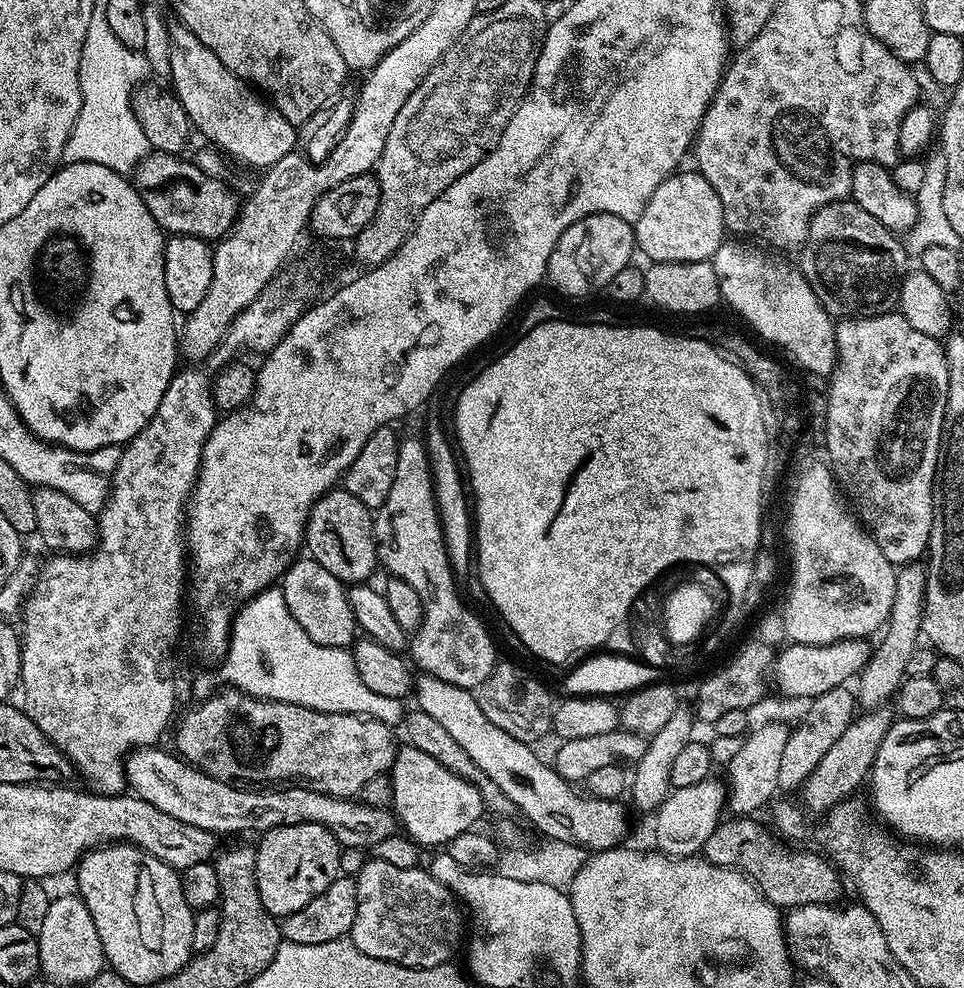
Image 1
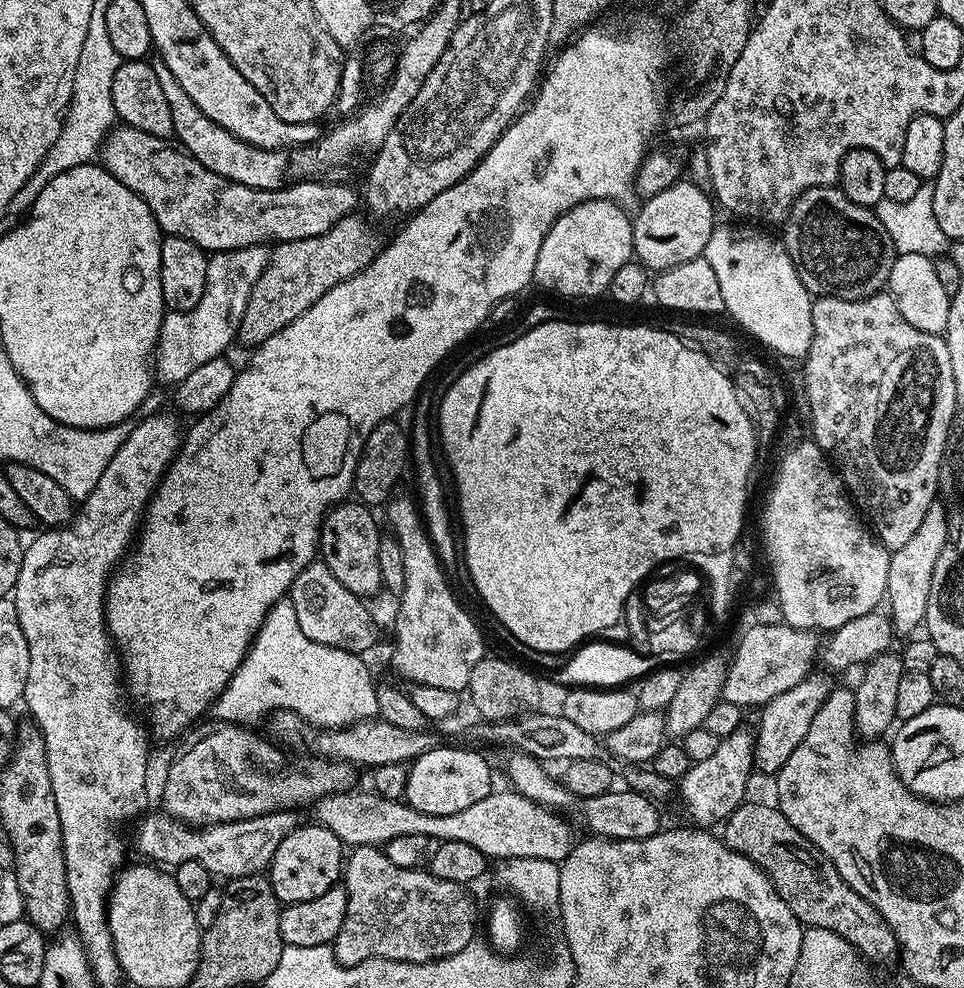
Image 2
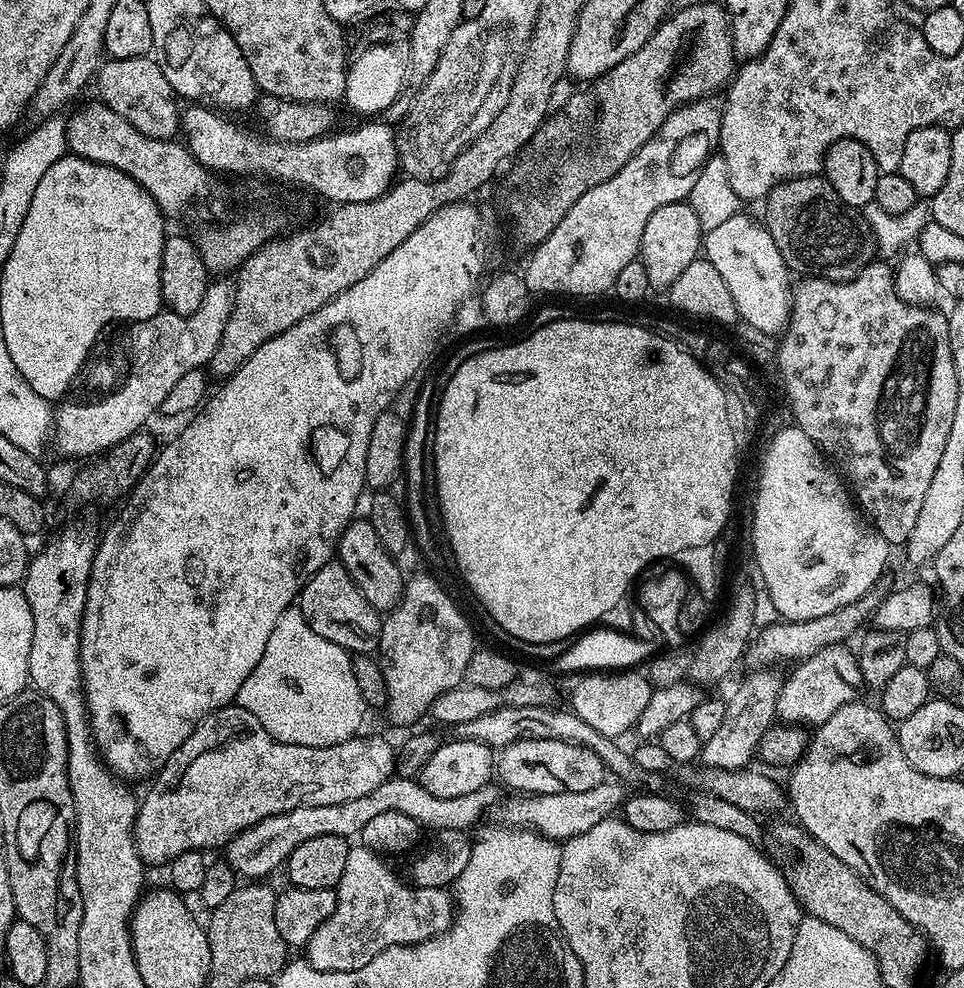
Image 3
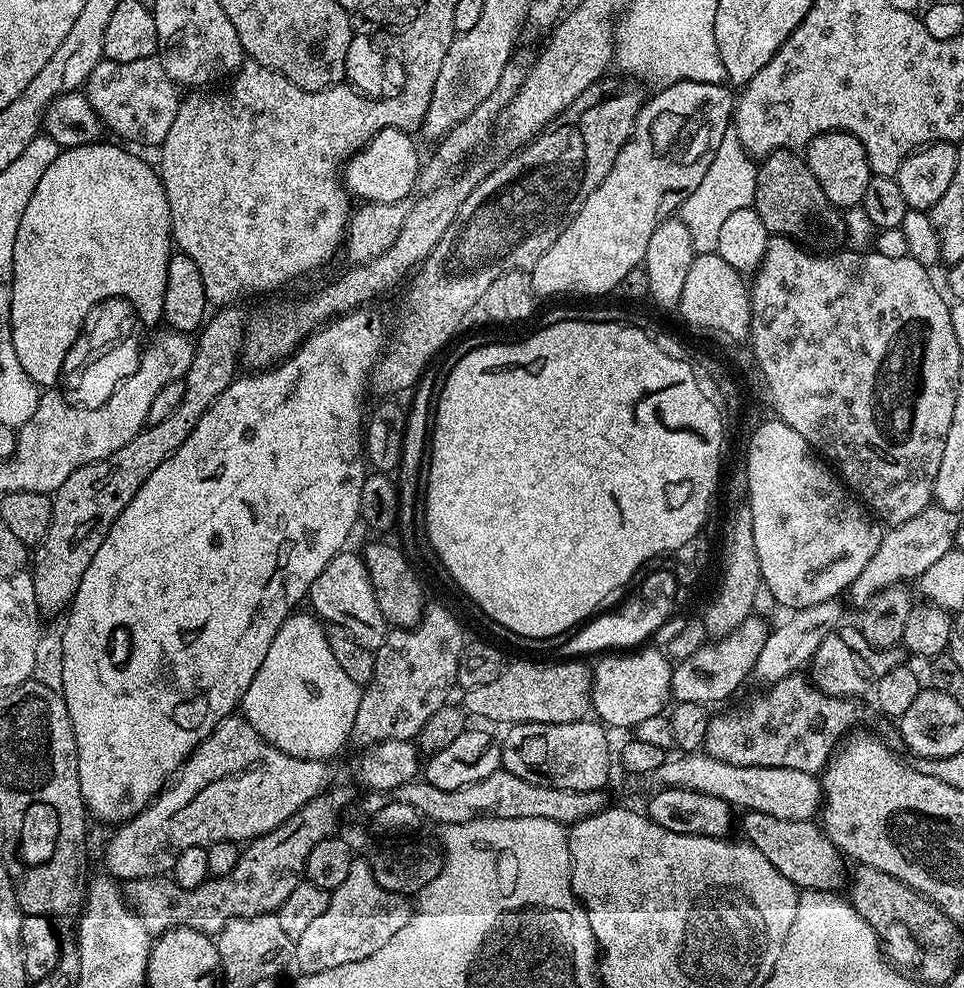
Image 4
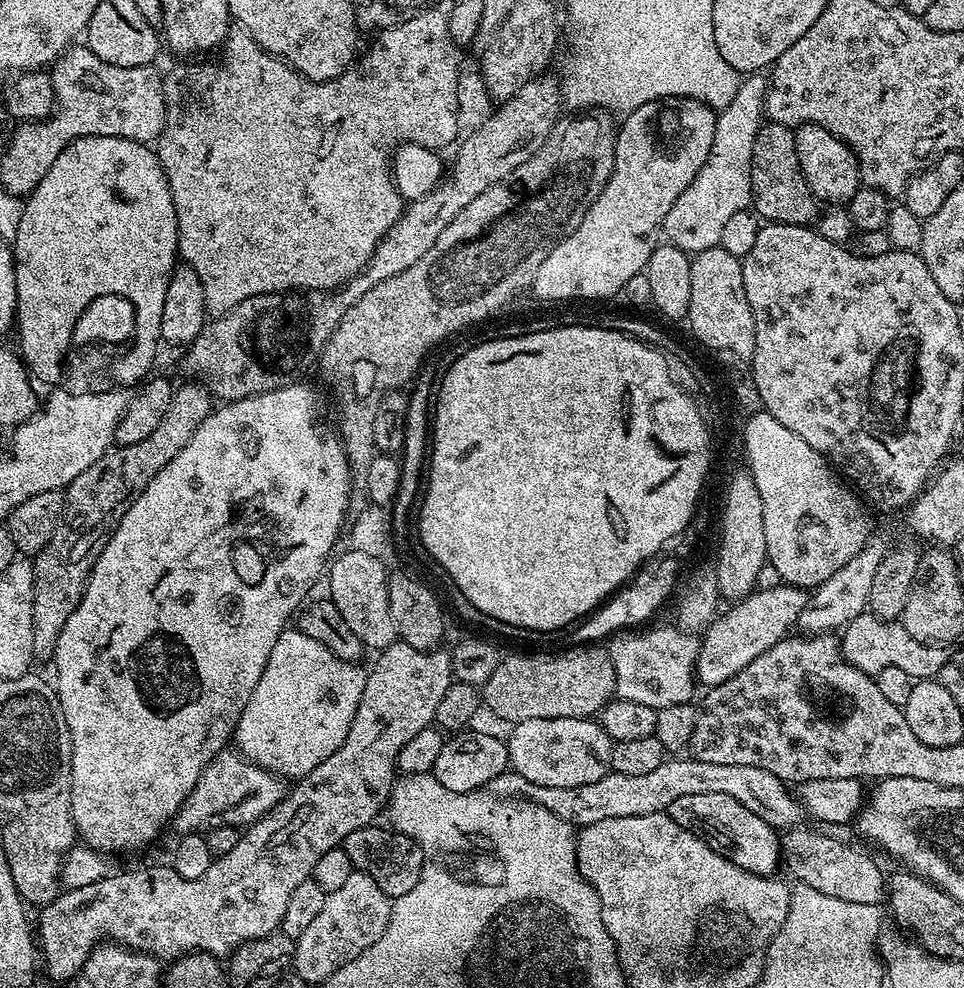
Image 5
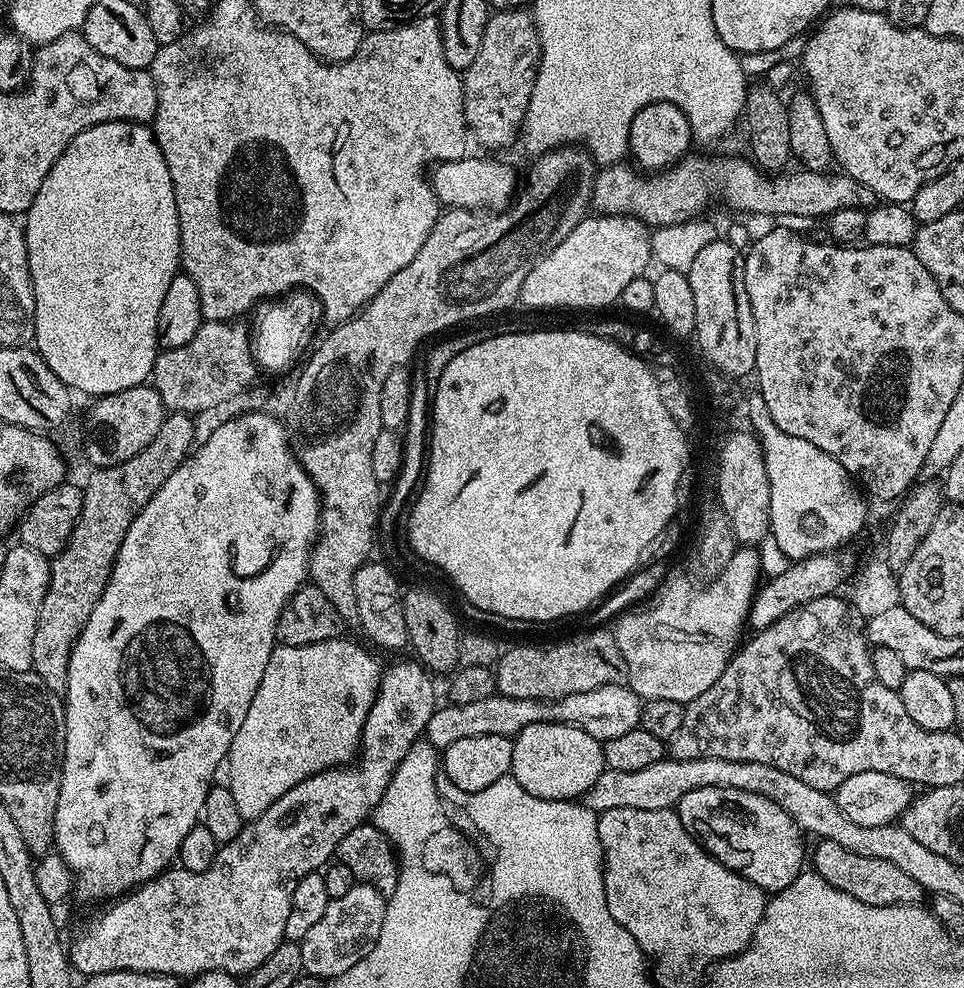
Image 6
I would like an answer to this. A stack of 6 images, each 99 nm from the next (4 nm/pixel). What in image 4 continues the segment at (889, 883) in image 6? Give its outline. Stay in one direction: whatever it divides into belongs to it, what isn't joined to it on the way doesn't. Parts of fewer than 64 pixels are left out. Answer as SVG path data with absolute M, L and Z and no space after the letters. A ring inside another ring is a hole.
M745 811L741 816L744 817L741 820L739 817L738 828L744 831L743 839L757 848L770 861L770 866L774 866L774 870L778 870L778 874L782 874L782 878L786 878L790 883L795 884L797 889L836 890L836 887L843 880L845 883L845 857L834 846L834 842L830 842L830 838L825 834L823 827L819 823L812 820L779 820L770 814L762 814L761 812Z

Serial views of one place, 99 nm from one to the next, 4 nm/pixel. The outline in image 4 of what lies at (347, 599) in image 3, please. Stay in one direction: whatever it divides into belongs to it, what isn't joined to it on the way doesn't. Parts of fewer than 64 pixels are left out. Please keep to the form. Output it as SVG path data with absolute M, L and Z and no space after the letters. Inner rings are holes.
M345 550L339 552L332 561L314 578L308 588L307 603L312 603L311 611L325 625L342 626L354 642L373 650L382 646L388 637L390 625L382 610L378 610L378 598L374 598L374 586L370 582L370 574L364 565L364 557L359 551Z

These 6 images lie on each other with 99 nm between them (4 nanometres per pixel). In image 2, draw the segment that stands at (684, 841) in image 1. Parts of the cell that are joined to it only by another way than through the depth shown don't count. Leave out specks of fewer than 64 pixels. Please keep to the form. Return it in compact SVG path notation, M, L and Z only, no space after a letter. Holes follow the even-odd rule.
M747 727L734 730L726 739L720 740L710 754L710 758L702 758L693 763L692 769L678 782L678 796L684 799L688 807L688 816L693 825L712 826L719 825L727 820L728 815L734 811L739 804L745 803L748 792L748 779L754 773L756 760L756 738Z

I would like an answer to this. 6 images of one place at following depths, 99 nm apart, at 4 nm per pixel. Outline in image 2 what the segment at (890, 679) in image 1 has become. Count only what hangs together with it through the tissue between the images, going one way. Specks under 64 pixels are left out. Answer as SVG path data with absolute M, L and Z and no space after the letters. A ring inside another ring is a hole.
M934 503L930 510L926 510L926 518L922 518L922 523L910 537L910 542L891 553L890 574L886 574L886 612L897 633L915 633L915 628L919 629L923 625L926 606L930 602L930 582L934 566L938 563L938 554L942 554L942 546L946 546L947 533L948 513L945 512L943 503Z

